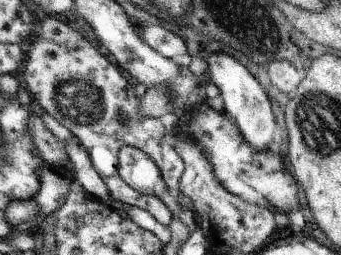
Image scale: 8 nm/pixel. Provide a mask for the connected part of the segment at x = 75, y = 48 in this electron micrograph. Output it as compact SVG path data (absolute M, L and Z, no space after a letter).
M45 18L42 22L36 21L36 24L37 28L30 35L30 38L25 43L19 44L24 52L24 64L20 71L23 75L26 91L33 94L33 98L37 100L37 106L41 106L41 110L45 110L45 114L64 126L79 146L87 151L93 170L105 183L107 194L114 201L122 202L125 206L140 208L148 212L159 224L167 227L172 217L161 200L129 188L118 177L116 167L116 154L119 147L129 145L138 148L156 164L164 180L165 188L171 192L177 191L178 180L184 169L184 162L172 147L161 122L140 113L140 99L134 92L134 88L121 76L117 66L109 63L83 36L77 36L77 32L73 32L67 24L59 22L57 18Z

